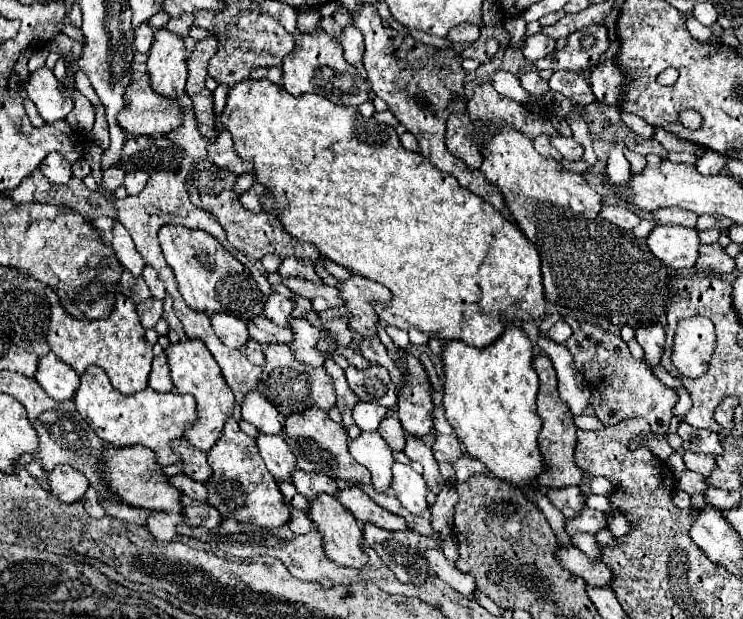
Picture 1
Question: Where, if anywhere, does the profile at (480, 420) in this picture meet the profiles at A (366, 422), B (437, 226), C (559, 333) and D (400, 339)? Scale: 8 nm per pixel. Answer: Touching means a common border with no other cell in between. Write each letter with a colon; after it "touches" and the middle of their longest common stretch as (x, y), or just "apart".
A: apart
B: touches (482, 346)
C: apart
D: apart

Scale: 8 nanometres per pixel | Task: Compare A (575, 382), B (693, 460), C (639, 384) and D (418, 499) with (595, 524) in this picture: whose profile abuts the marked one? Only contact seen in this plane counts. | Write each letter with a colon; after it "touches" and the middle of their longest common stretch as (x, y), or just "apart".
A: apart
B: apart
C: apart
D: apart

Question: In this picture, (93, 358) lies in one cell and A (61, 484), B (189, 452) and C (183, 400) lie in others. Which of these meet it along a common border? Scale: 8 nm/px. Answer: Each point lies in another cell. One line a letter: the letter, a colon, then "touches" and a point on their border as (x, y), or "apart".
A: apart
B: apart
C: touches (111, 382)

